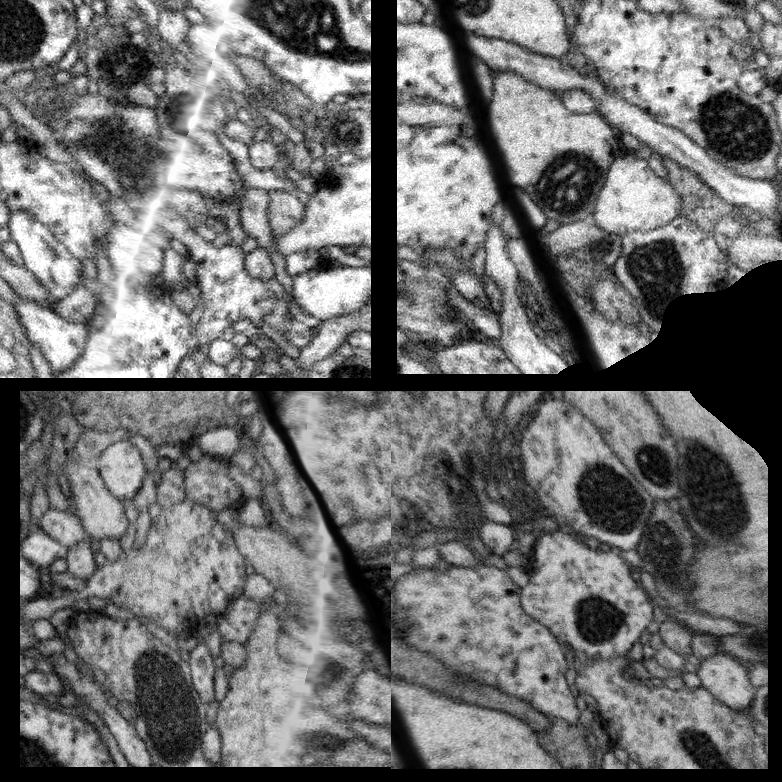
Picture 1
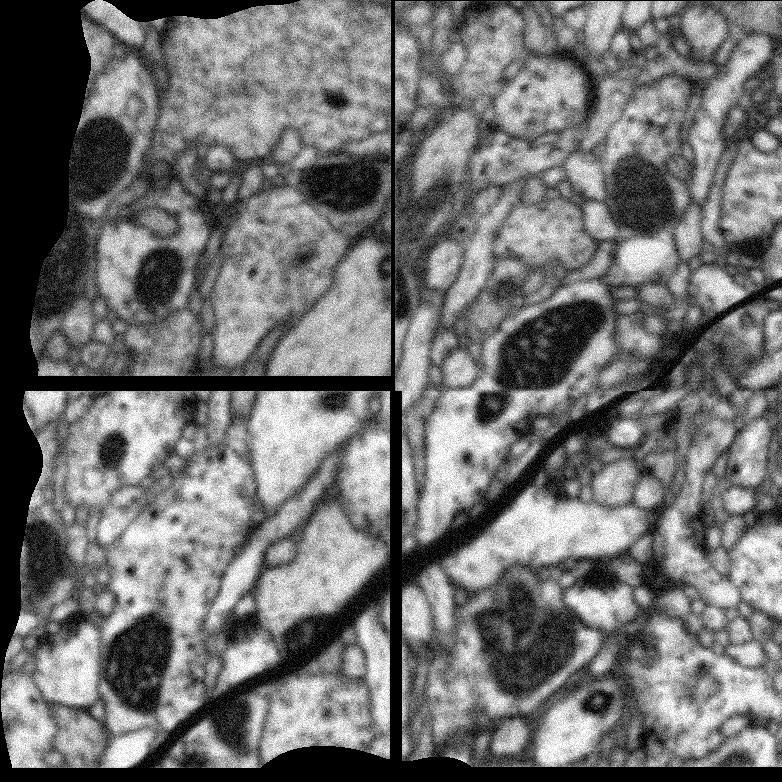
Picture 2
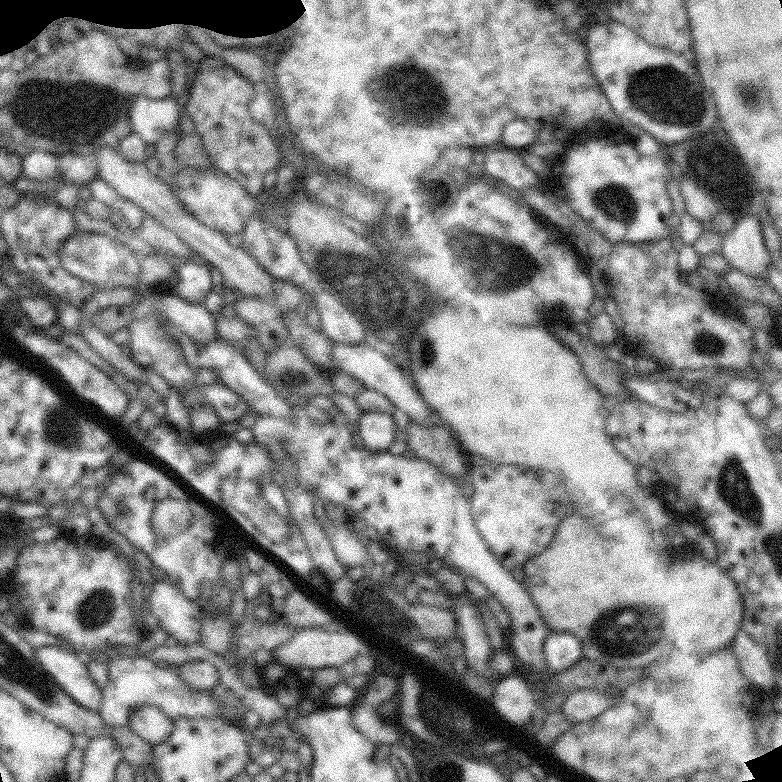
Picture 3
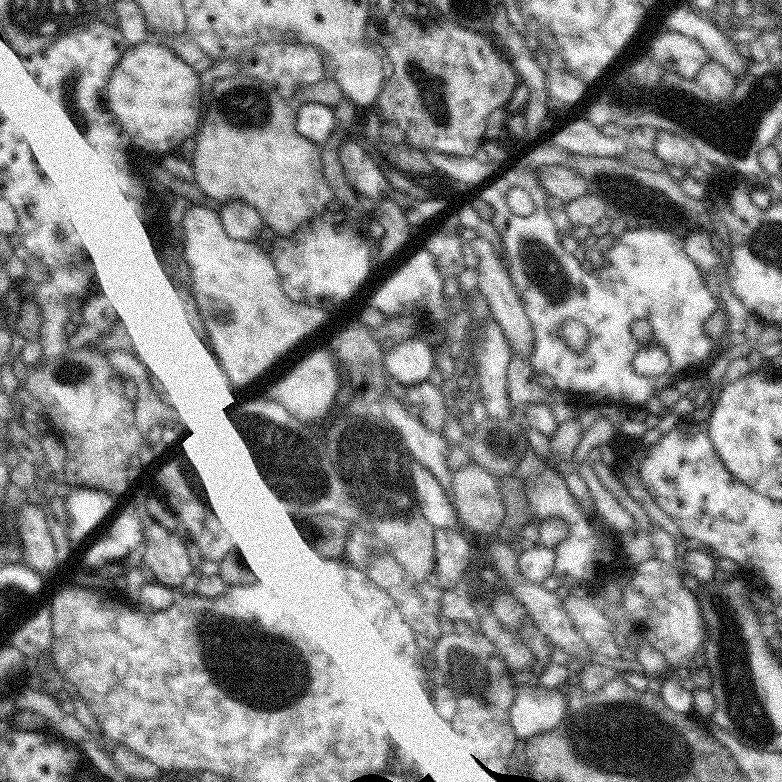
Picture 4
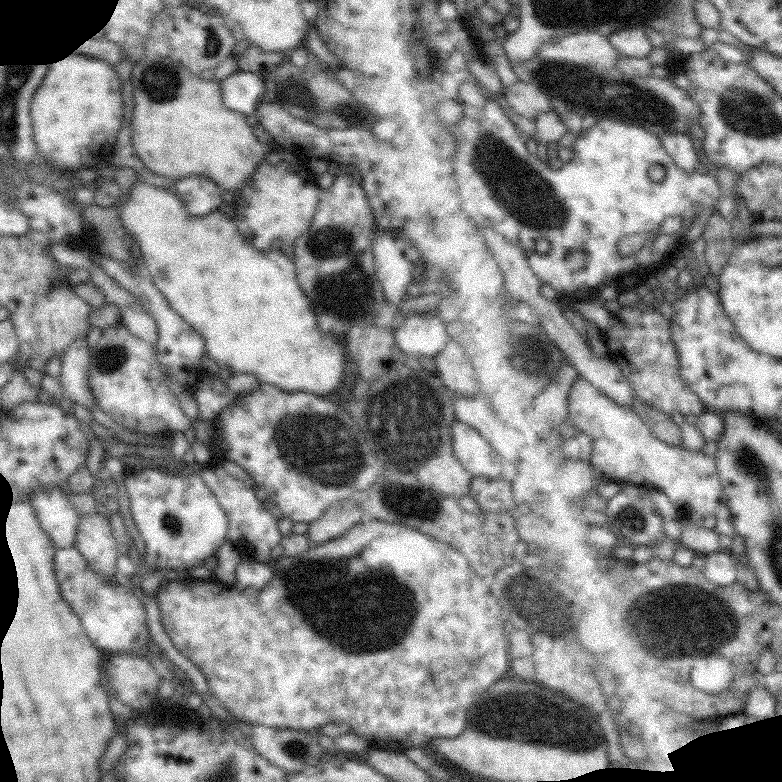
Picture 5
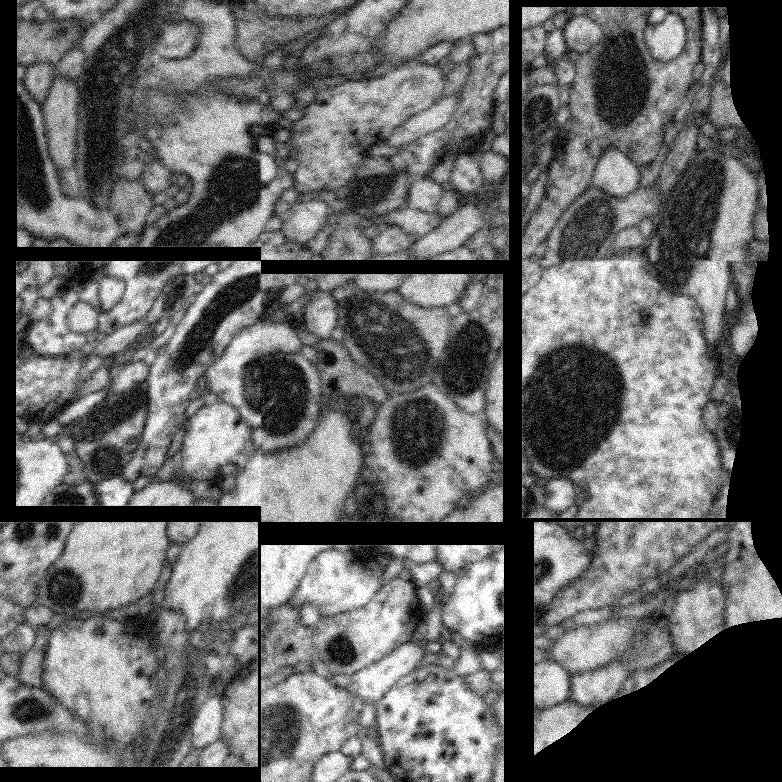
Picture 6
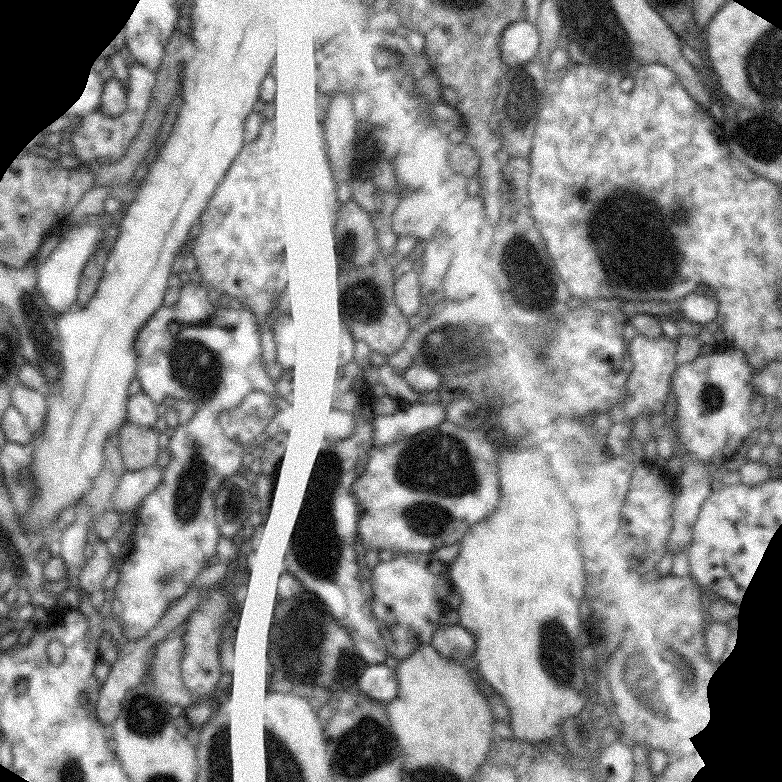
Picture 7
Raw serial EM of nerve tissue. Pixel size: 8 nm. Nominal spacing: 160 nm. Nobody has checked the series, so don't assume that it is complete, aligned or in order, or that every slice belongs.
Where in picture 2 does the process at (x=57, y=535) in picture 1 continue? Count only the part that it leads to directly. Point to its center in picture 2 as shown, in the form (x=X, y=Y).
(x=637, y=11)

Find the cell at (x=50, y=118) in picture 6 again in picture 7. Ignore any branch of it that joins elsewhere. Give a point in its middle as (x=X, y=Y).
(x=30, y=403)

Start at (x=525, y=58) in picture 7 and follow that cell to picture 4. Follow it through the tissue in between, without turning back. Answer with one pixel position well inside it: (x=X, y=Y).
(x=535, y=710)

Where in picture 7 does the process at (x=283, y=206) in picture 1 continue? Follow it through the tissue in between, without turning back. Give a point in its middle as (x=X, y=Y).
(x=139, y=446)

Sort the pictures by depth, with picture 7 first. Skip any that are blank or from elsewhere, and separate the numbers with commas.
7, 6, 5, 4, 3, 2, 1

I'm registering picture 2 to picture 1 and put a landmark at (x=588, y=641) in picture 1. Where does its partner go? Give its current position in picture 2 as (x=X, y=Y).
(x=177, y=306)

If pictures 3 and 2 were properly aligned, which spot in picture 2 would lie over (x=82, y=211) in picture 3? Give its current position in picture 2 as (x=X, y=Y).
(x=641, y=63)

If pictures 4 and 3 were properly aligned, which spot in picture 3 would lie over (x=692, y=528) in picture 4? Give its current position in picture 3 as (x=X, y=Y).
(x=64, y=348)

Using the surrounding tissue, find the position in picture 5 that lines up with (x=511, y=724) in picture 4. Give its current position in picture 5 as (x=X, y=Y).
(x=594, y=641)

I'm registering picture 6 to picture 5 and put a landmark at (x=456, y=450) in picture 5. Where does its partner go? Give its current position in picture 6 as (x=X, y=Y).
(x=426, y=299)

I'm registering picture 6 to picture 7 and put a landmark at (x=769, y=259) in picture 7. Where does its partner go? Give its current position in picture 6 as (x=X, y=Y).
(x=667, y=511)

